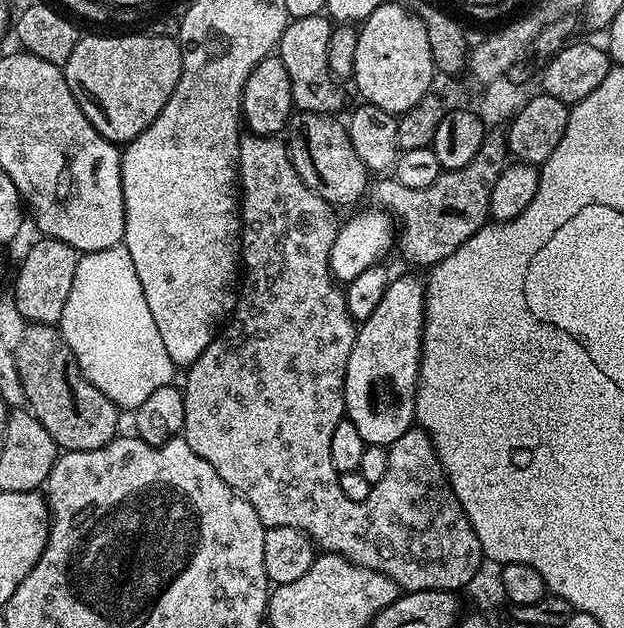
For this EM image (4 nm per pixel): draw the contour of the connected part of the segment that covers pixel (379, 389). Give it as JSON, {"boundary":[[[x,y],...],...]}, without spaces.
{"boundary":[[[393,276],[386,293],[370,317],[359,322],[354,347],[346,363],[342,382],[342,409],[347,420],[358,427],[365,445],[391,447],[406,431],[413,428],[416,419],[416,384],[420,378],[420,356],[424,338],[424,291],[426,285],[416,277]]]}

